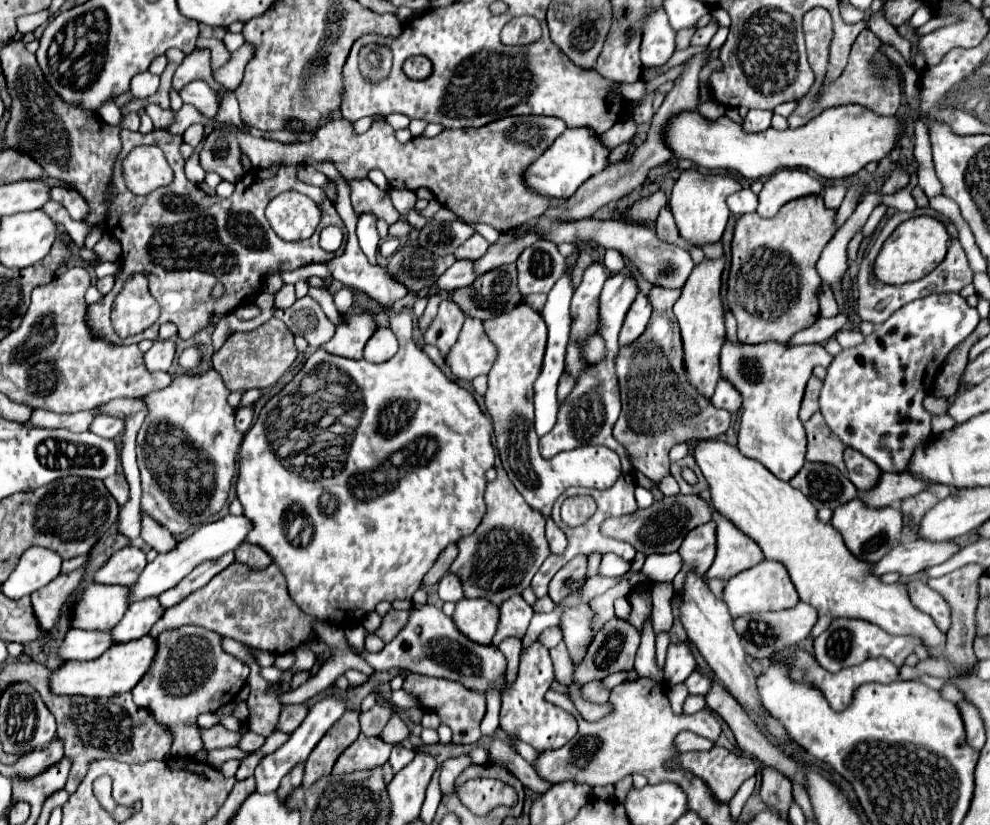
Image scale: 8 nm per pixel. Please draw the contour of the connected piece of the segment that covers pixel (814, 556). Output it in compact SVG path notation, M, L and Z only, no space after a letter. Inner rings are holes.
M720 440L698 442L694 458L710 484L714 508L754 538L766 558L782 560L798 590L800 602L818 610L818 622L812 628L814 638L820 636L834 618L862 618L886 628L886 632L924 638L930 656L936 658L942 654L946 636L938 632L930 616L918 612L910 604L910 598L906 598L906 584L884 584L876 576L866 576L870 564L848 552L840 532L834 530L832 524L822 524L816 518L816 508L802 492L778 480L760 462L742 456L736 446Z

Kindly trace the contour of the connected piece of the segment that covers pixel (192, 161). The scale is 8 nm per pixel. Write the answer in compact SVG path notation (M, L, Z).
M202 144L194 149L191 157L185 160L185 174L186 177L194 184L198 185L204 181L206 172L200 165L199 154L202 150Z

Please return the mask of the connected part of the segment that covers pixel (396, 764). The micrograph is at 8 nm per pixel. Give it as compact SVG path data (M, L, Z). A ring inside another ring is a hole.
M394 744L394 750L388 758L388 764L392 766L392 772L400 772L404 766L408 766L414 760L414 750L406 750L400 744Z

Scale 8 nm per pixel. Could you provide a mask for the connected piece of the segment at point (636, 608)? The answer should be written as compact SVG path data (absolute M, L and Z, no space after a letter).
M654 582L638 584L628 594L628 602L632 610L626 622L630 622L638 632L642 632L642 626L650 618L650 612L652 612L652 584Z

